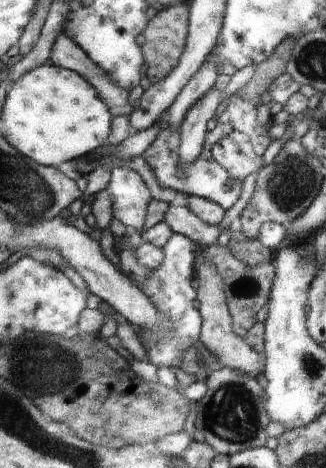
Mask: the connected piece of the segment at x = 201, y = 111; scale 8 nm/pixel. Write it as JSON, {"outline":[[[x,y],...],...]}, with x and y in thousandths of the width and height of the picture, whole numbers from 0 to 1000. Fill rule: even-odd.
{"outline":[[[650,186],[620,212],[607,212],[571,237],[549,271],[552,314],[543,314],[543,338],[552,340],[552,348],[577,353],[613,331],[641,278],[635,263],[666,246],[681,203],[684,199]]]}

